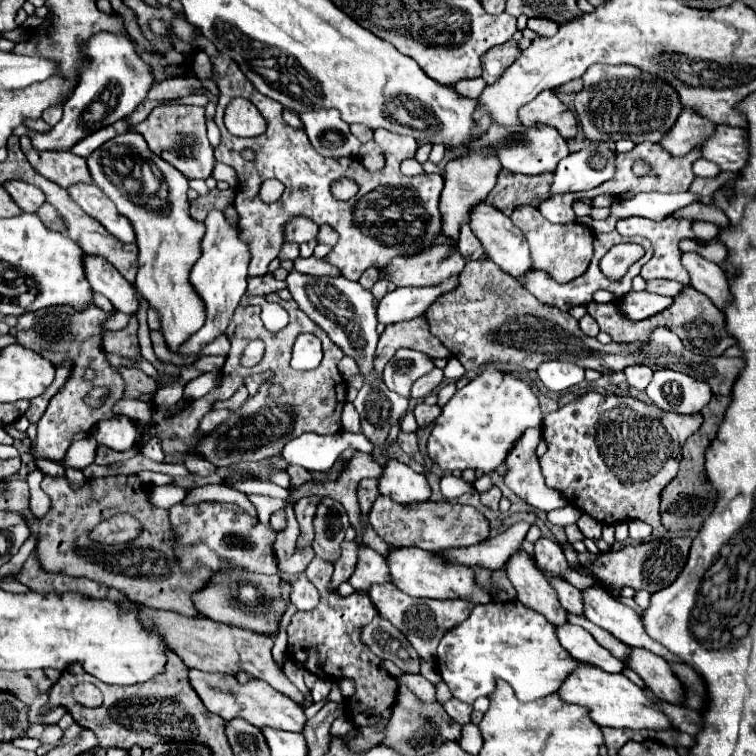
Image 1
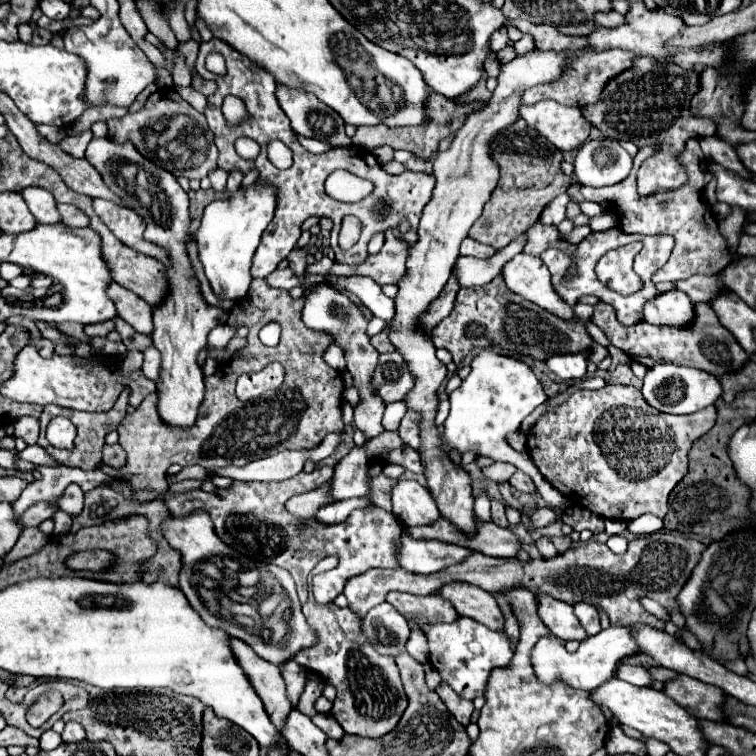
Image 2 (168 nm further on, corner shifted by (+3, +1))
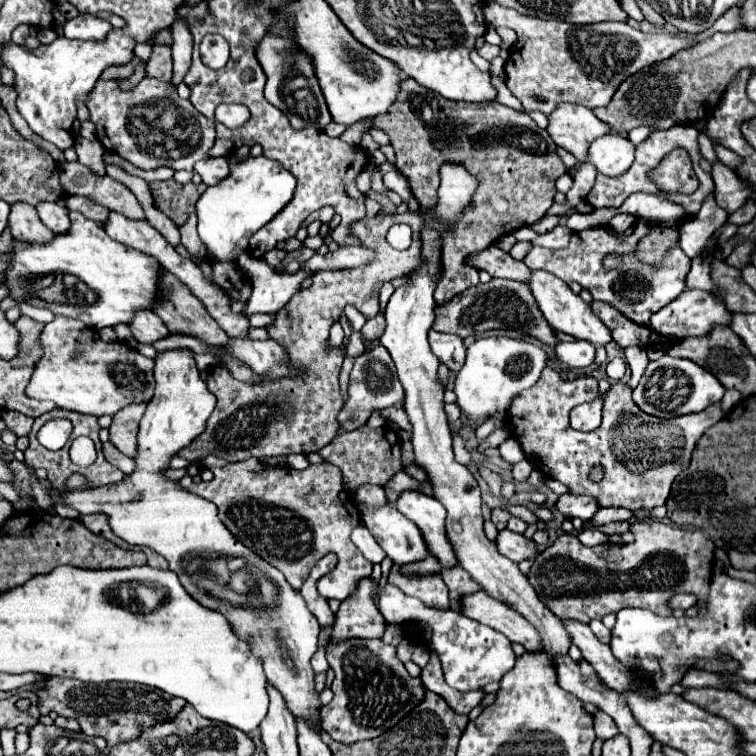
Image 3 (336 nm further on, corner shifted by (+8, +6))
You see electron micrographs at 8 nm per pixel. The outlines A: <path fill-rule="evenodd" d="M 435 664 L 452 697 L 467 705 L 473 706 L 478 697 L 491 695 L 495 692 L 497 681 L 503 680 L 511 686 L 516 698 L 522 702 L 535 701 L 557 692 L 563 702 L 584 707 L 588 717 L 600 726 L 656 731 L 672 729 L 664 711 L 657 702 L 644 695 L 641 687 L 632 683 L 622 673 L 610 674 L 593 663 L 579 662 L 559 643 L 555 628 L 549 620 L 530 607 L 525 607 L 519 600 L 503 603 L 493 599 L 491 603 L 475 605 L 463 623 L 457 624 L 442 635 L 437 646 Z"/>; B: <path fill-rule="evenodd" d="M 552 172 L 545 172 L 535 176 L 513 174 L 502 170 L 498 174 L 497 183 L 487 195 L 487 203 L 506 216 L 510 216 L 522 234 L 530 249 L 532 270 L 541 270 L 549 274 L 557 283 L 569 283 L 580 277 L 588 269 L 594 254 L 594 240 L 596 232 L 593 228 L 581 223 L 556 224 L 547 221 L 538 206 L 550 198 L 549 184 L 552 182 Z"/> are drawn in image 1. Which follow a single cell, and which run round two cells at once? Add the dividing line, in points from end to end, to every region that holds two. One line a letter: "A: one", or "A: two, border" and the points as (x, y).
A: two, border (580, 662), (563, 679), (557, 691)
B: two, border (537, 207), (530, 204), (520, 204), (510, 213), (510, 216)

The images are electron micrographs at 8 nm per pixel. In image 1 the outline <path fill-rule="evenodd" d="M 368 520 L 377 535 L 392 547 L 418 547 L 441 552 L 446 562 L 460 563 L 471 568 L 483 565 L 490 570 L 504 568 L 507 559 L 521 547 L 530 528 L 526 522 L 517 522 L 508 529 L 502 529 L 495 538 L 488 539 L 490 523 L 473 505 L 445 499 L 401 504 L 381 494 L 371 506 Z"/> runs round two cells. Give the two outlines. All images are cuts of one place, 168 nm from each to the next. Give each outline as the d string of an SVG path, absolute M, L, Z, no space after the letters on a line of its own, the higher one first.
M379 494L368 513L368 520L377 535L392 547L418 547L434 552L481 543L488 540L491 530L489 521L479 509L445 499L401 504Z
M517 522L508 529L502 529L493 539L484 540L470 547L446 549L440 552L446 562L460 563L471 568L483 565L490 570L504 568L507 559L516 554L521 547L529 528L528 523Z

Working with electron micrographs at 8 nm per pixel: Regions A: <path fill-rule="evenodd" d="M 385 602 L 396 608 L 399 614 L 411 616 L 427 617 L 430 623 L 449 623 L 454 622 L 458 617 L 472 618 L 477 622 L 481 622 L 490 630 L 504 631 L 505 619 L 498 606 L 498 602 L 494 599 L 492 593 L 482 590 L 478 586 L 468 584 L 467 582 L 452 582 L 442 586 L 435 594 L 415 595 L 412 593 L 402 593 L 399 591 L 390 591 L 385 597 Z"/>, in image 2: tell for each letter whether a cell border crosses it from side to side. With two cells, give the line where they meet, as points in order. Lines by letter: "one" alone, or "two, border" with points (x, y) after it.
A: two, border (435, 594), (443, 596), (453, 606), (459, 616)

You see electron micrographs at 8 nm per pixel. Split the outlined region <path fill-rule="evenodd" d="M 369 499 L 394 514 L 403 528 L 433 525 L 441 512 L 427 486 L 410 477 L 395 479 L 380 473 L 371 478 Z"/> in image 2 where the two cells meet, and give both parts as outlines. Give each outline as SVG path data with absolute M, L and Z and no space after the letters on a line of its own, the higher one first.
M383 473L371 478L369 499L375 507L391 512L391 490L396 483L398 479L387 477Z
M410 477L398 479L391 490L391 514L403 528L433 525L441 512L427 486Z

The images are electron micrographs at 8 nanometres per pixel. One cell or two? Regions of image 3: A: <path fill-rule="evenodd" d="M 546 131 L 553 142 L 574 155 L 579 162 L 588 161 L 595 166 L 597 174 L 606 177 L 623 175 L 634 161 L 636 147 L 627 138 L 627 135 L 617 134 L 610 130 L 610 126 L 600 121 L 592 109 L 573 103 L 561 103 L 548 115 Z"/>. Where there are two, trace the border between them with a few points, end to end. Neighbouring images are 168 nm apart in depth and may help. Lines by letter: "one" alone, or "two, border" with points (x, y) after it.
A: two, border (610, 131), (595, 138), (590, 143), (585, 154), (586, 160)

